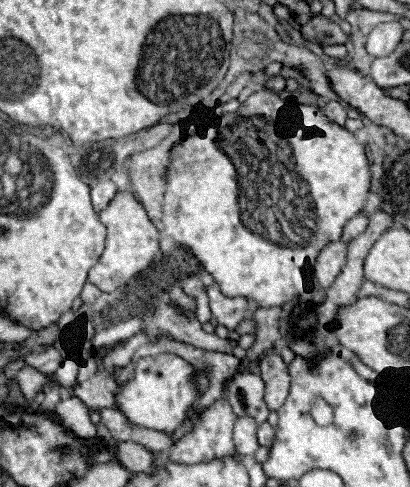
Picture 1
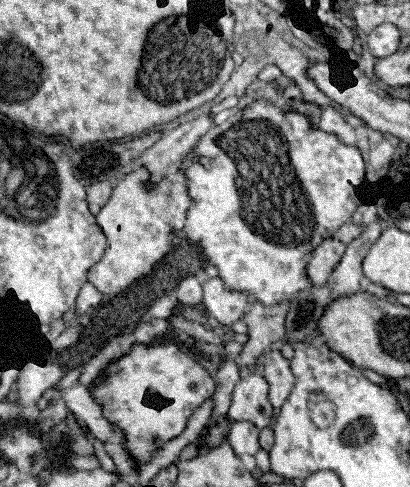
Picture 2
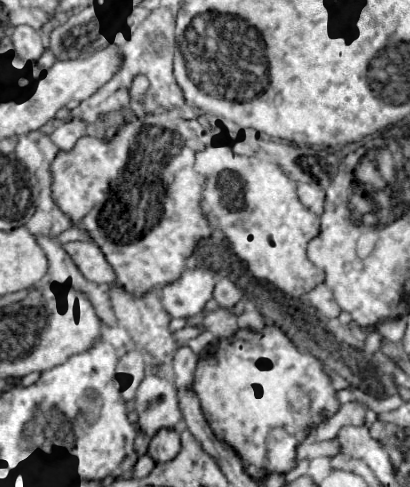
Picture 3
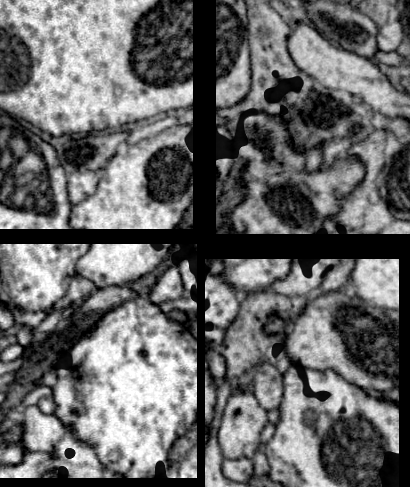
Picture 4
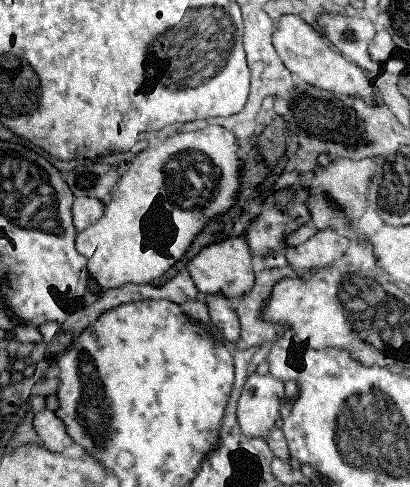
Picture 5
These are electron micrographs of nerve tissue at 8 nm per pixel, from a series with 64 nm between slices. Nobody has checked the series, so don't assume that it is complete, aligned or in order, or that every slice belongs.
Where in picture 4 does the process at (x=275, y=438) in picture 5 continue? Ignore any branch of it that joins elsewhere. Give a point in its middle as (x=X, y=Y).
(x=260, y=462)

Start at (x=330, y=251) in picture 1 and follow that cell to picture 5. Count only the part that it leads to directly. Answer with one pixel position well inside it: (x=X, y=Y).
(x=324, y=250)

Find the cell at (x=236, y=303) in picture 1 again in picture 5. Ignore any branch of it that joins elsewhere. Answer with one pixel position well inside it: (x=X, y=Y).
(x=225, y=269)

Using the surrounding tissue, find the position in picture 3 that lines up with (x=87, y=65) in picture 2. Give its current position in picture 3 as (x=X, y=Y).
(x=322, y=65)

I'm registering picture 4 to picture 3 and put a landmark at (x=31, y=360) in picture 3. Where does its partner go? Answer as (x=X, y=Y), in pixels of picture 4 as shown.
(x=367, y=375)

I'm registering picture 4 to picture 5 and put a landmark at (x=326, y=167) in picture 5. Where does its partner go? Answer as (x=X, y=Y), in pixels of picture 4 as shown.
(x=333, y=165)

